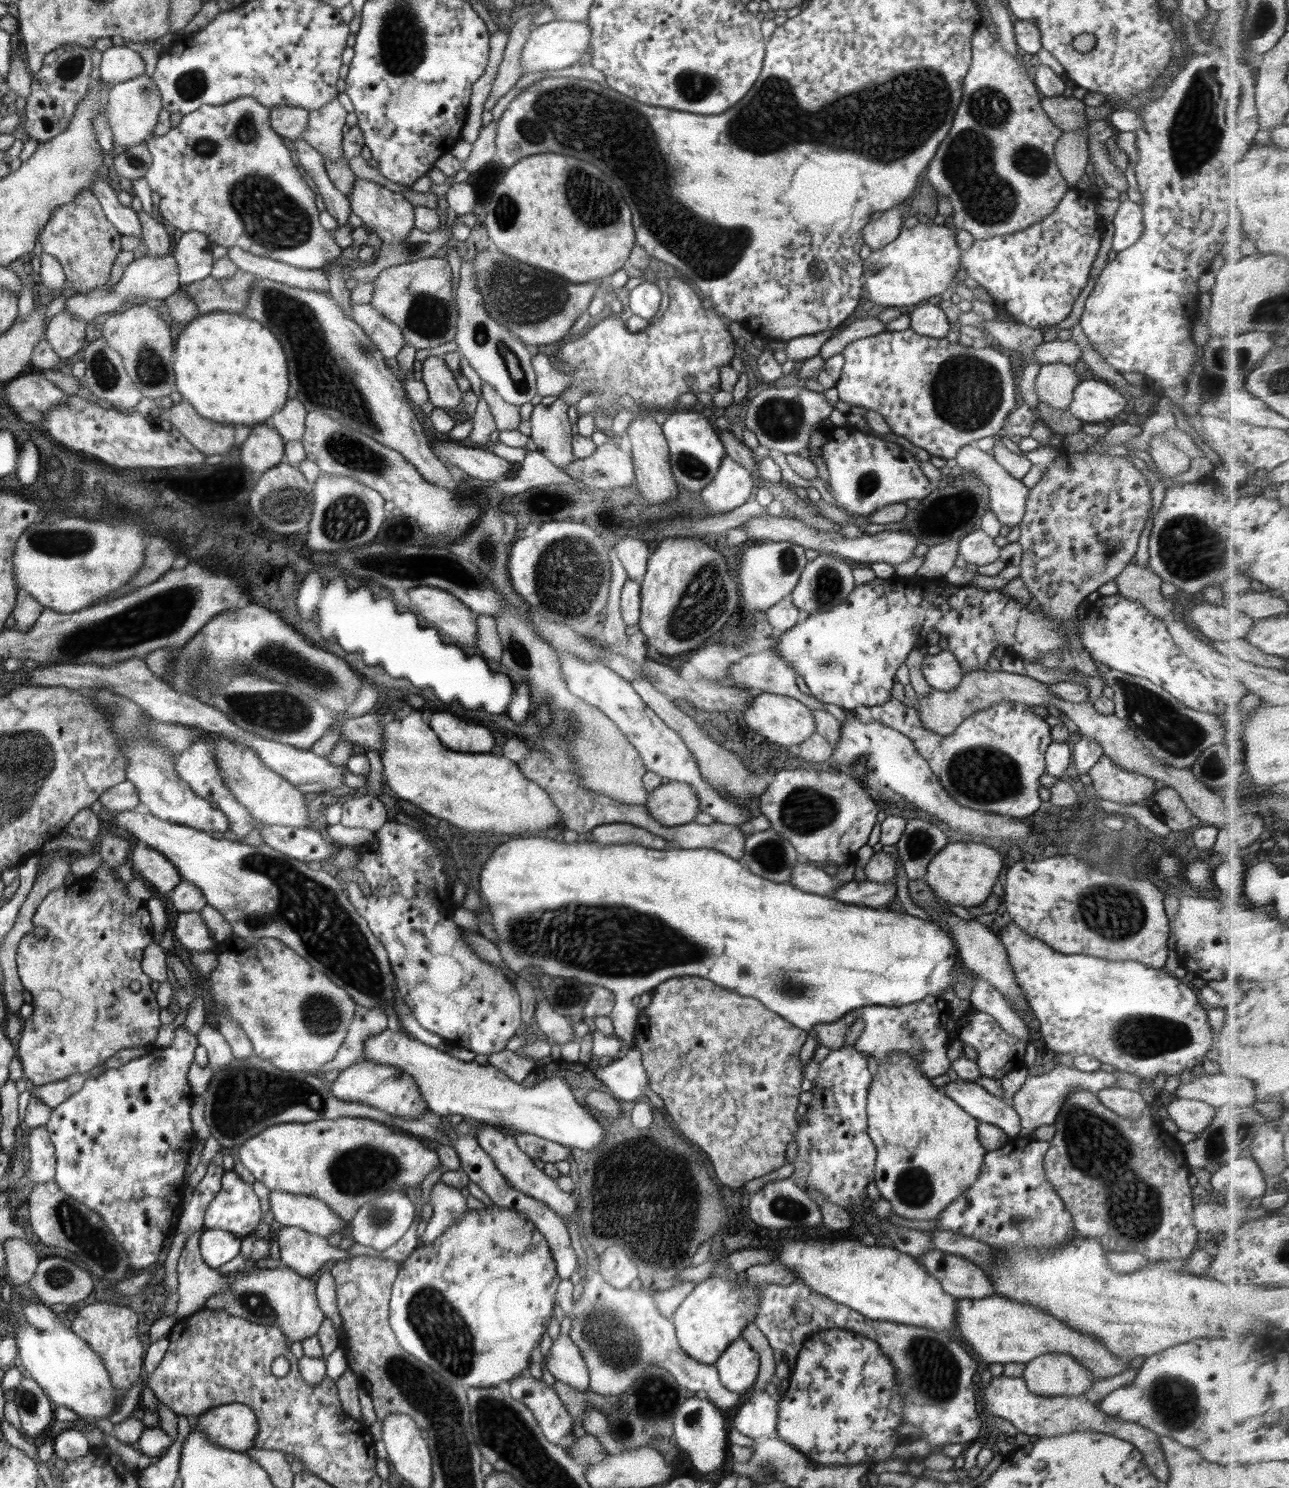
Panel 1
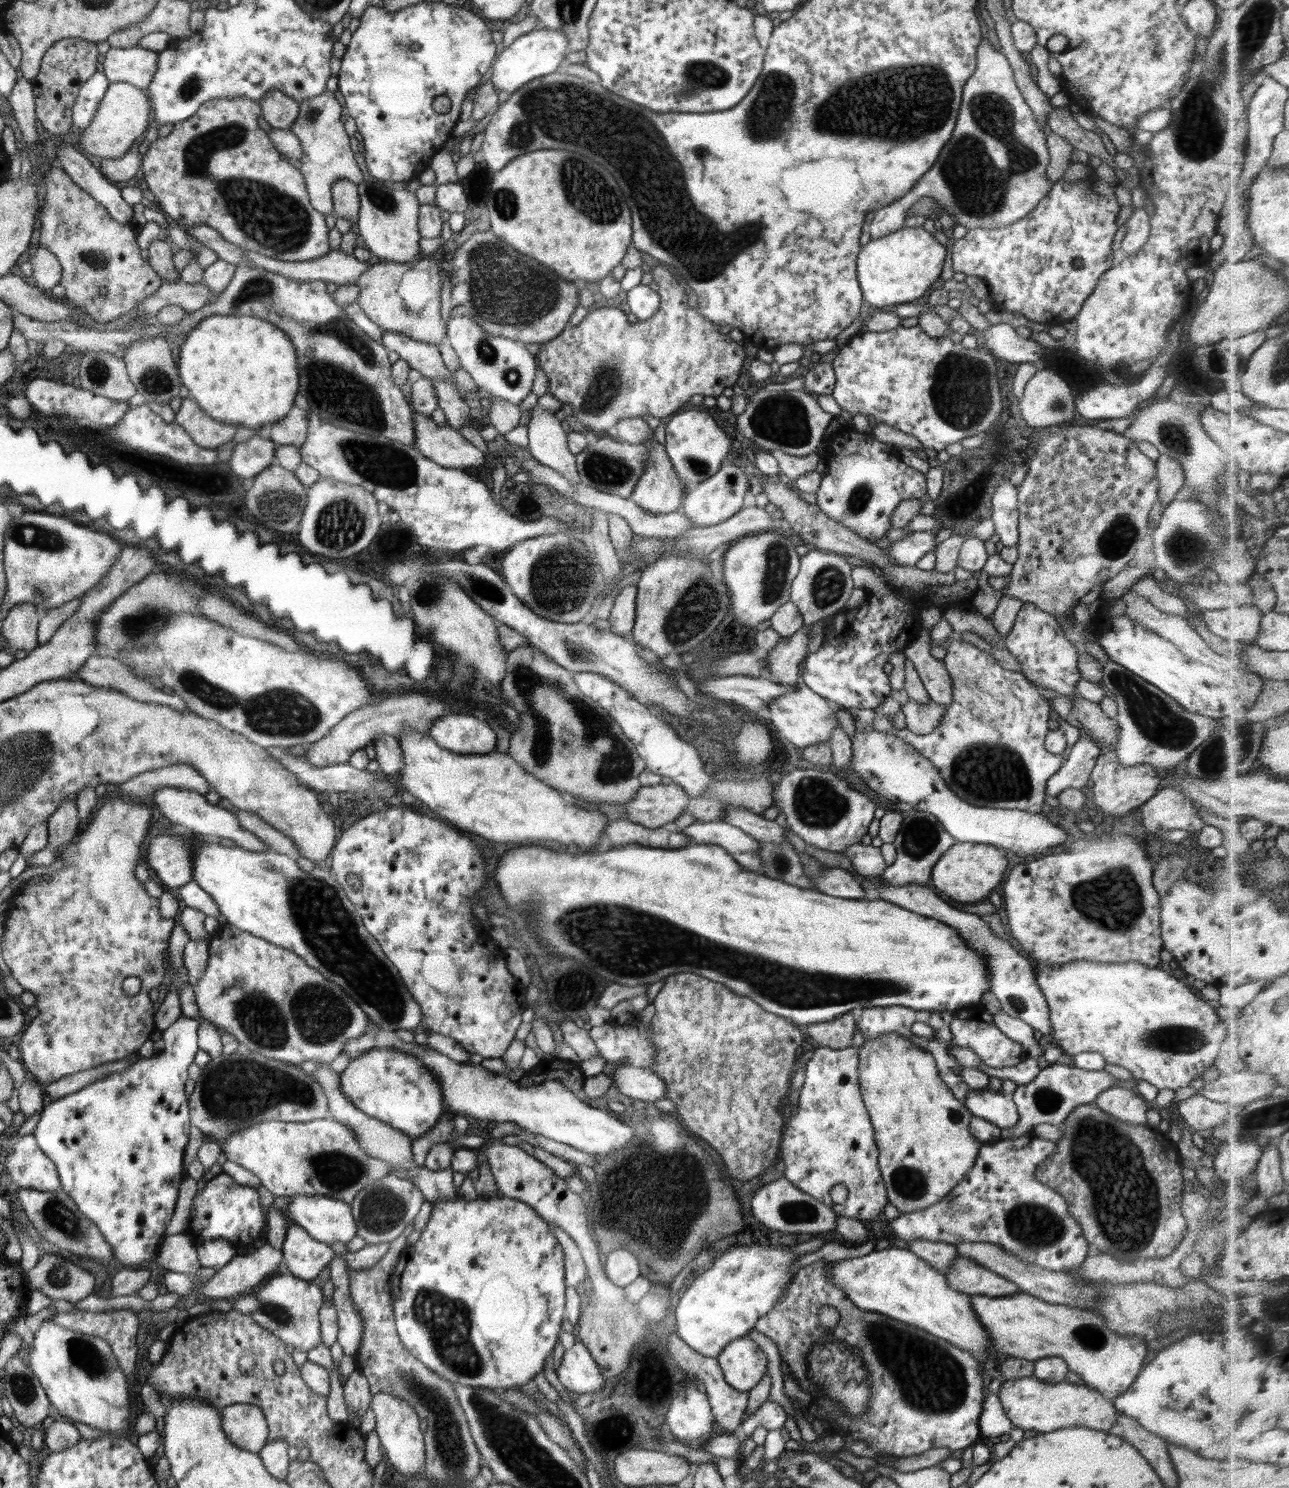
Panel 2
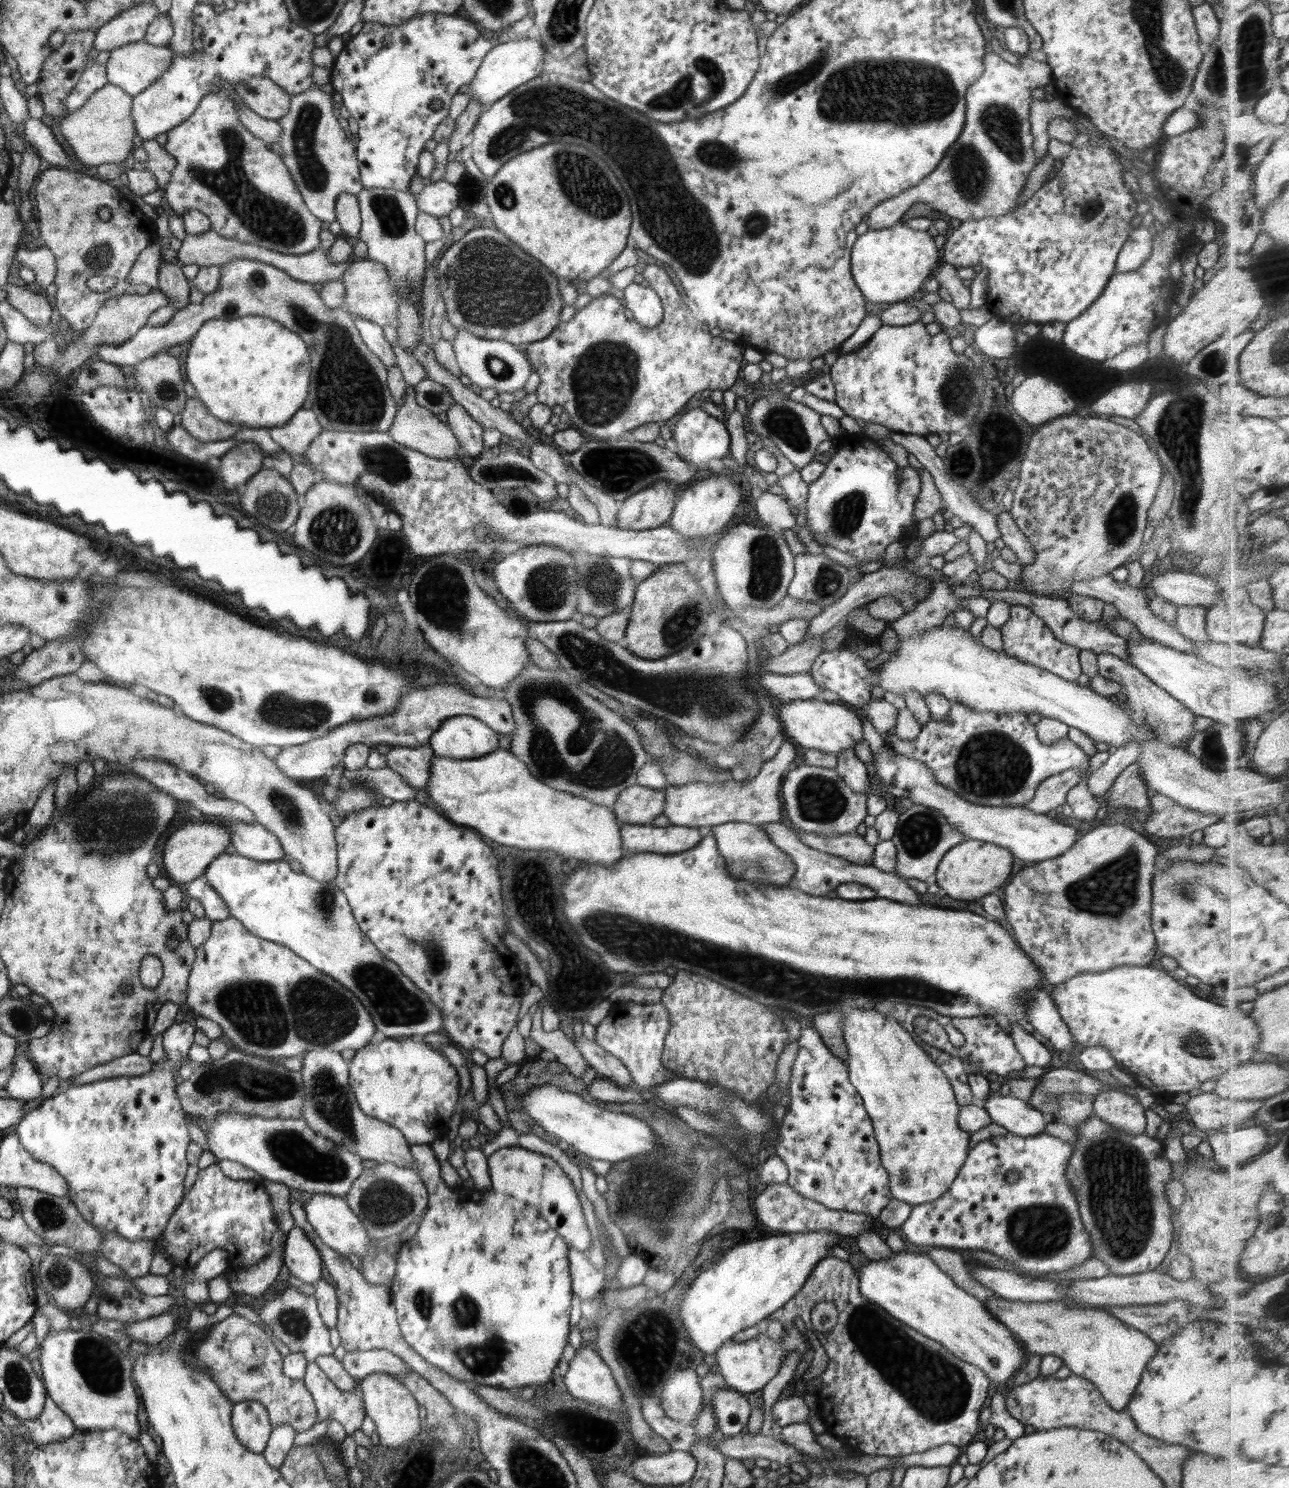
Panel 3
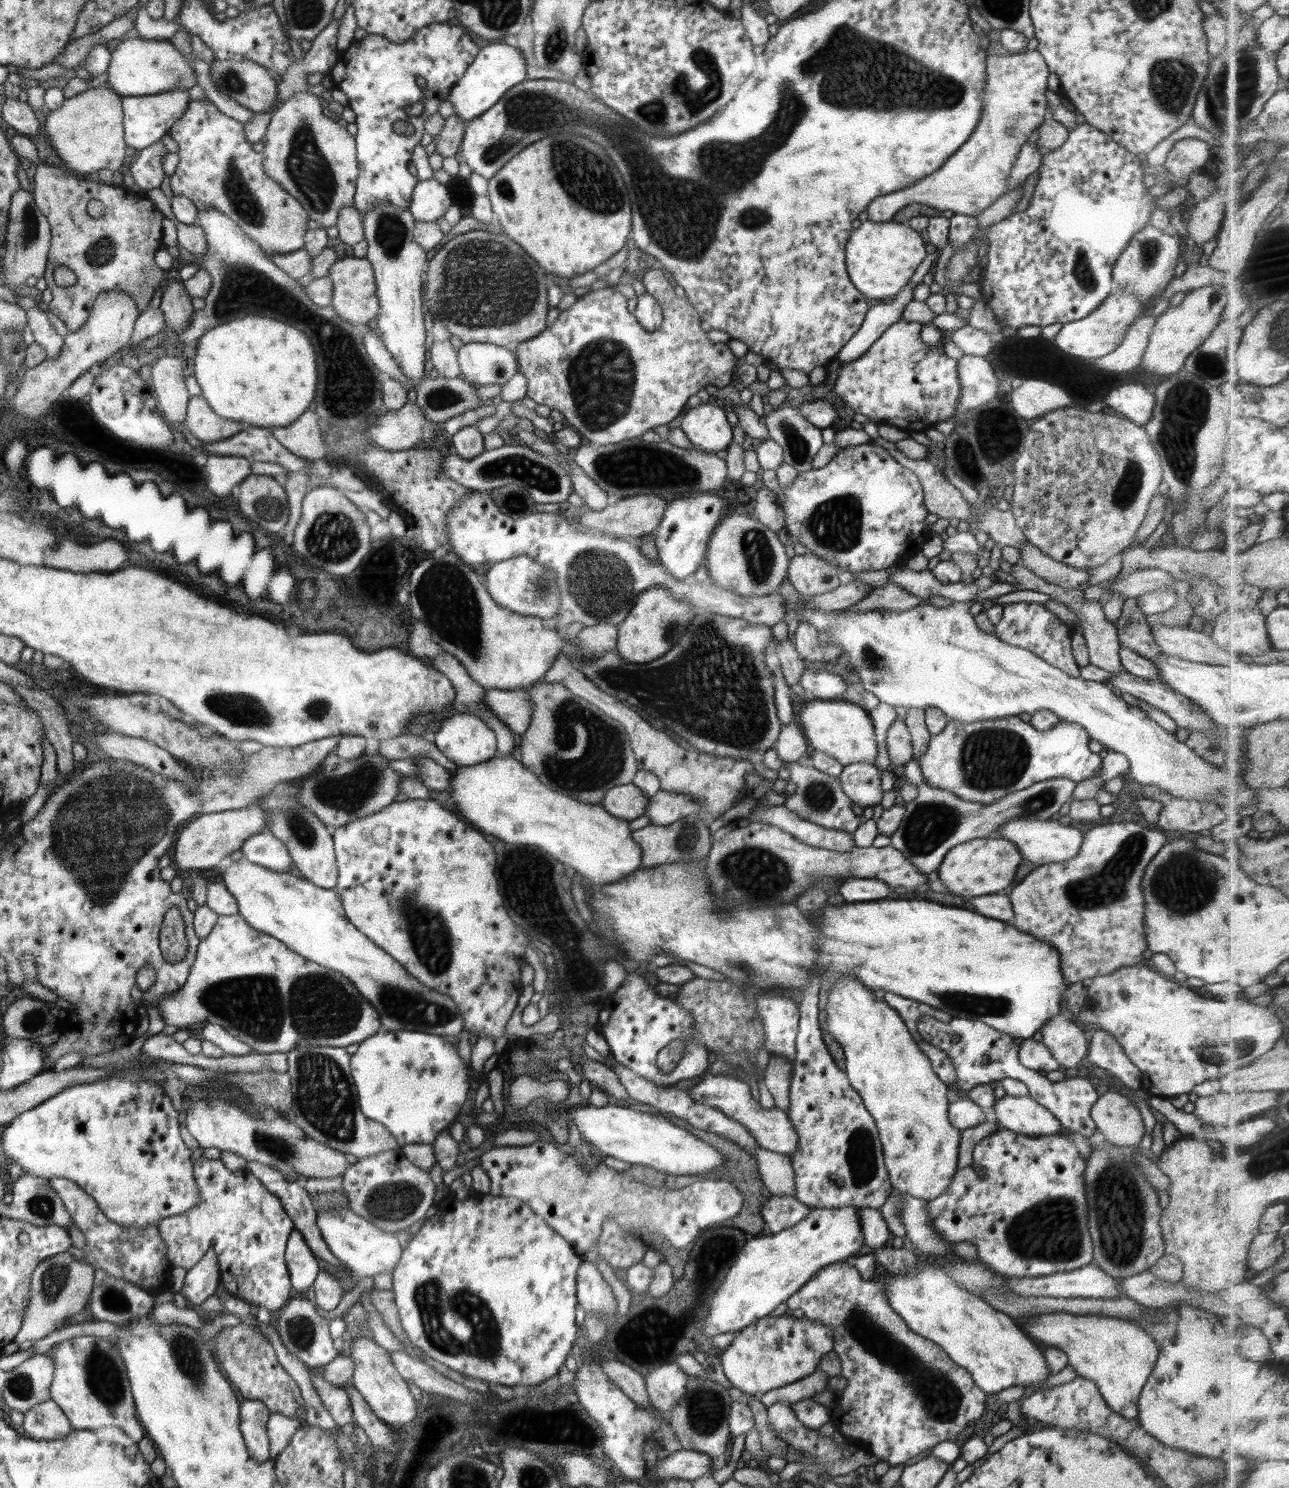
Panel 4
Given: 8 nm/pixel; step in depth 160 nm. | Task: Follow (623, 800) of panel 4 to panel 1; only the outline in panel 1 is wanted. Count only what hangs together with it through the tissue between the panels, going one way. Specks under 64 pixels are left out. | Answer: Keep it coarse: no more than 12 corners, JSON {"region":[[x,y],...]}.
{"region":[[672,780],[644,806],[660,826],[686,825],[700,813],[694,787]]}

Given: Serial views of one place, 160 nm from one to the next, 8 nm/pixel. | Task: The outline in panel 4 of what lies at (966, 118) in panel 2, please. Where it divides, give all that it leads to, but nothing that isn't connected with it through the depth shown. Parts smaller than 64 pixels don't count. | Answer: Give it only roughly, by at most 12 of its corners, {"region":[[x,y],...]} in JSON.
{"region":[[1036,49],[988,55],[982,118],[936,172],[874,198],[976,217],[1049,117]]}

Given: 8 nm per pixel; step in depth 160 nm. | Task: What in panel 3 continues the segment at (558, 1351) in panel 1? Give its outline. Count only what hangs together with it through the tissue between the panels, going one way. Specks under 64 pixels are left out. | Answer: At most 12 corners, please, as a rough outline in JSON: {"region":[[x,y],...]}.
{"region":[[588,1347],[563,1381],[572,1398],[622,1410],[612,1371]]}

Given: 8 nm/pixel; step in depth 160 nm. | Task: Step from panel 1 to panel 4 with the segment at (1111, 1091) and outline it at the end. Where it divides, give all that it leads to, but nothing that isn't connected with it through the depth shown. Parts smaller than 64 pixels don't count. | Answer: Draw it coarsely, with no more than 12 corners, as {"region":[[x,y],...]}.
{"region":[[1097,1097],[1091,1117],[1109,1143],[1137,1147],[1144,1121],[1135,1100]]}

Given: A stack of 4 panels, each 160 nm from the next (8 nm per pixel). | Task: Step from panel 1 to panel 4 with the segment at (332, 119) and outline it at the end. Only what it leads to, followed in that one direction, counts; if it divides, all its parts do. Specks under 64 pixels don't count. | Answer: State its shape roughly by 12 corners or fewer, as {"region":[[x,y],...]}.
{"region":[[318,97],[273,110],[265,173],[323,229],[353,206],[355,136]]}

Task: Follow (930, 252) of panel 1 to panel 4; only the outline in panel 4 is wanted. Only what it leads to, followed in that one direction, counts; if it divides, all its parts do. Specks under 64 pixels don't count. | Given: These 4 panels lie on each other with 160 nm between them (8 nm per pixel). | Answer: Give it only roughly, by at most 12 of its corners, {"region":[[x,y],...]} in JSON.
{"region":[[894,220],[861,225],[846,245],[866,298],[896,296],[926,258],[926,238]]}

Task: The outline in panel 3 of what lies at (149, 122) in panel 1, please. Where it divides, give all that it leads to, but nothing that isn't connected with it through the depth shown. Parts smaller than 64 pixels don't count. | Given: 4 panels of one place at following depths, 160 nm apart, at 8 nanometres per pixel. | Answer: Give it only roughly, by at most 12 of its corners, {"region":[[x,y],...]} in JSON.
{"region":[[108,83],[60,132],[85,166],[131,161],[132,99]]}

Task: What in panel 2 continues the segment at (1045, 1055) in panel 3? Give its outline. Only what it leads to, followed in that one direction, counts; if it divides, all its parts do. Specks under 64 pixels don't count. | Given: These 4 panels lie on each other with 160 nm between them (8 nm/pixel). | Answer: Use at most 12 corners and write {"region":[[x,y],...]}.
{"region":[[1002,1009],[993,1021],[1028,1057],[1042,1054],[1039,1036],[1029,1024]]}

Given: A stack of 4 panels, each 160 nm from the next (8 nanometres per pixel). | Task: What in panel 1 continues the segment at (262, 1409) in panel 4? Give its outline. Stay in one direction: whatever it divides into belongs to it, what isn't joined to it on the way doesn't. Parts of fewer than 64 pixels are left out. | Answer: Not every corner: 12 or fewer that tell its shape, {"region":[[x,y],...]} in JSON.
{"region":[[230,1403],[192,1420],[210,1442],[245,1452],[255,1446],[253,1410]]}

